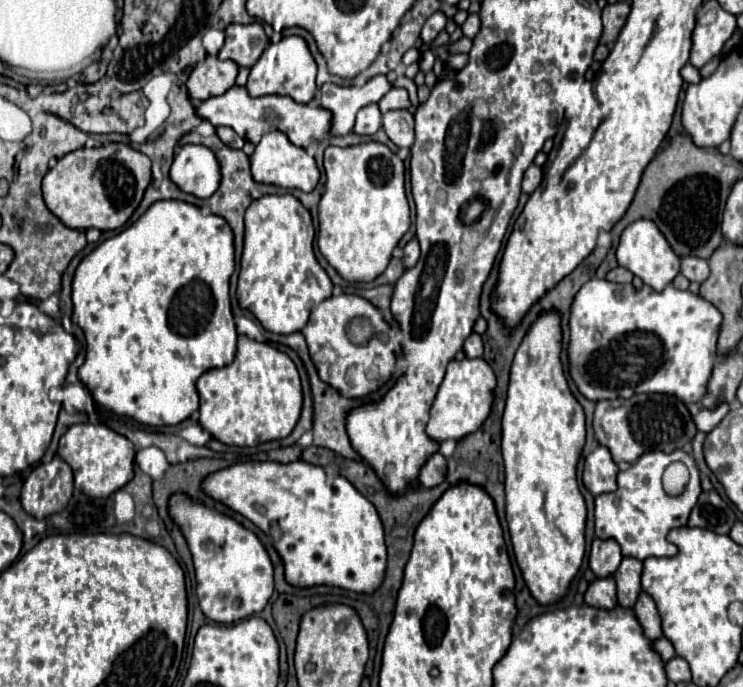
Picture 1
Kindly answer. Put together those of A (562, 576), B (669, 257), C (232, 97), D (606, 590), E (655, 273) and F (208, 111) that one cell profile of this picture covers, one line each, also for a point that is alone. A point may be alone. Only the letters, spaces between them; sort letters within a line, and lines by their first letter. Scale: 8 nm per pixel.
A
B E
C F
D

